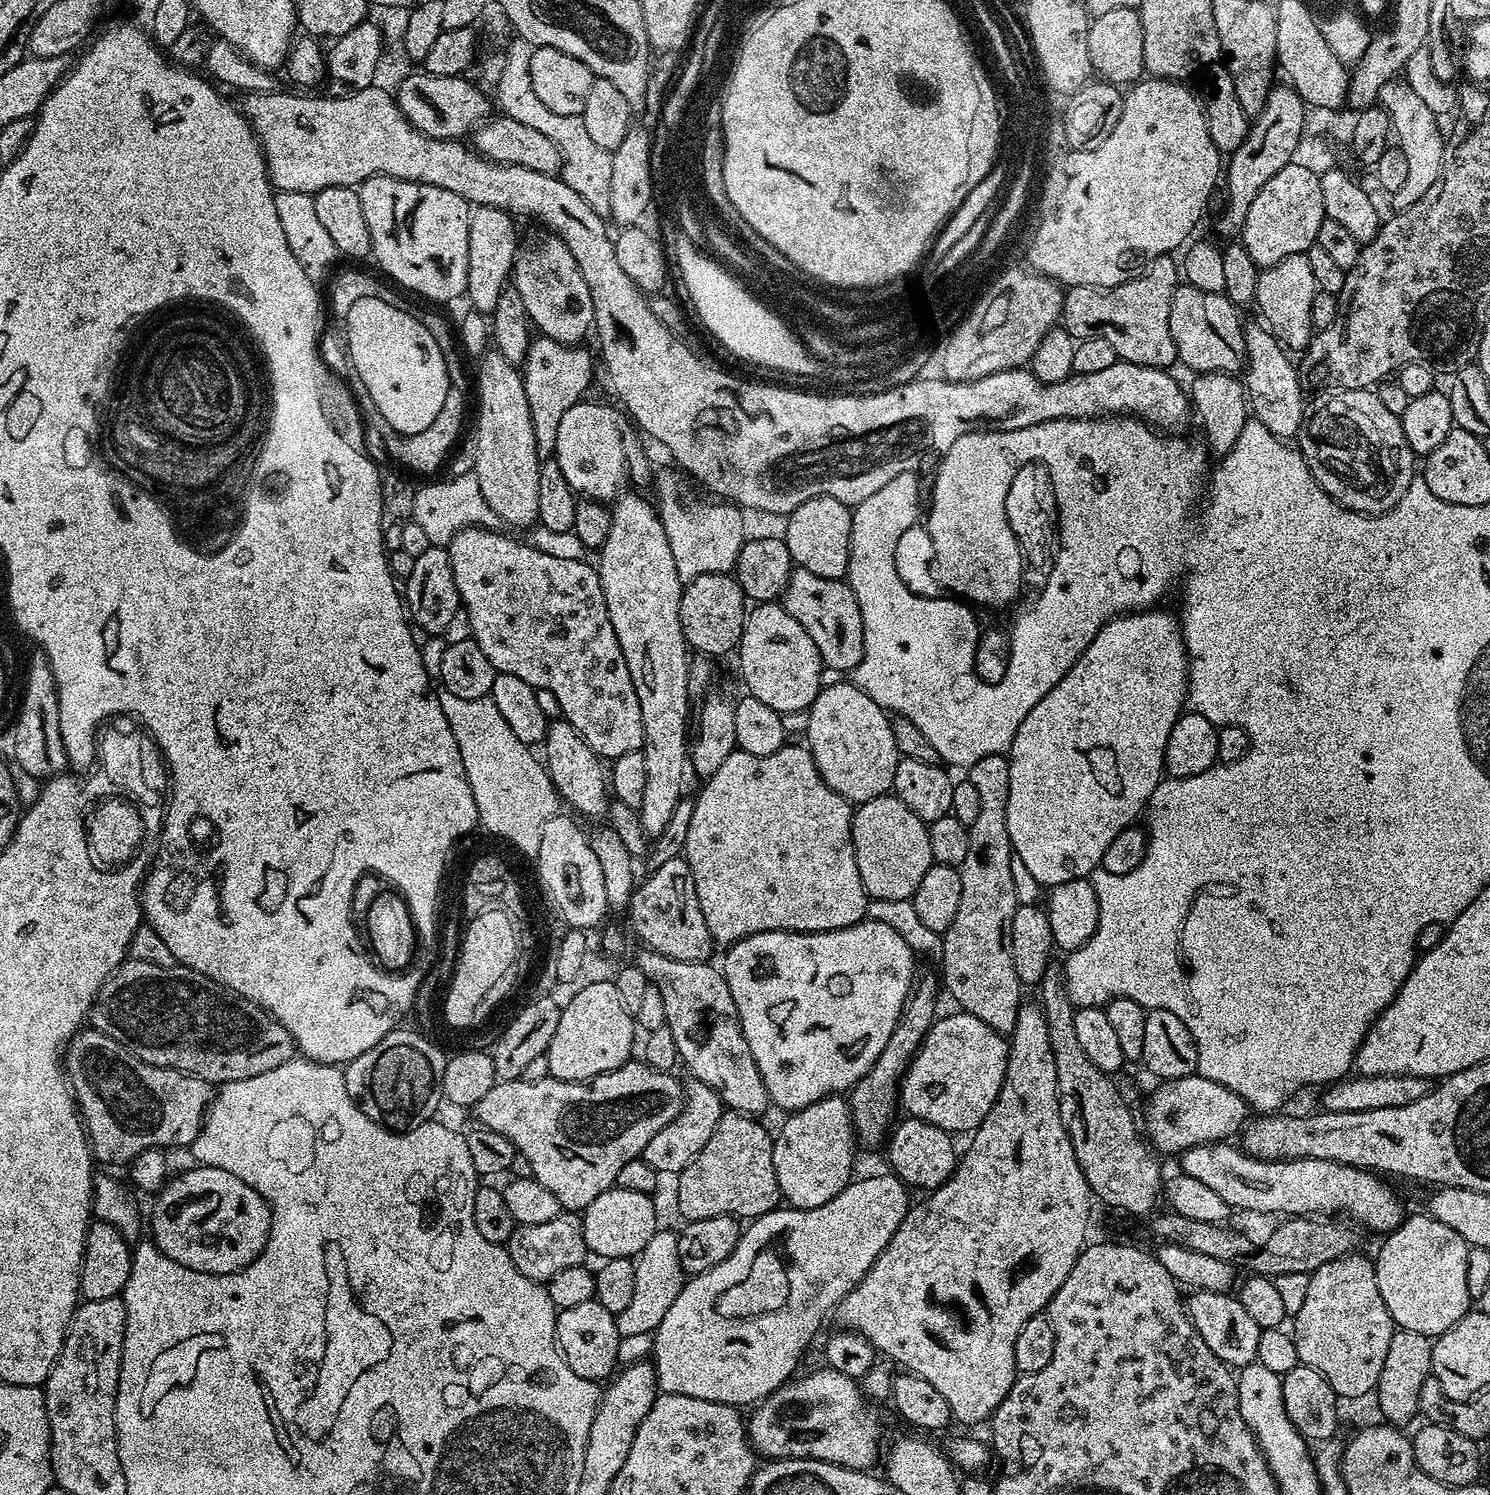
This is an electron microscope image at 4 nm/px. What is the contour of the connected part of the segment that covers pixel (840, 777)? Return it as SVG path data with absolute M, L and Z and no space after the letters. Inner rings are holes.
M832 684L821 687L814 702L807 708L808 740L807 747L812 750L812 757L830 790L834 790L843 800L853 806L870 802L879 796L887 796L892 792L894 770L902 759L898 746L894 746L894 730L889 713L870 698L858 685Z

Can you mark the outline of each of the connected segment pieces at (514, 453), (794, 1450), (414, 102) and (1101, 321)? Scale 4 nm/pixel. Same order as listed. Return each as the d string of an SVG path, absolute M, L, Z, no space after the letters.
M489 350L482 357L484 365L476 380L476 396L480 399L480 409L476 412L476 467L478 486L482 486L482 498L494 510L501 521L513 524L516 528L531 529L540 519L538 514L538 478L542 458L536 449L534 422L530 416L530 402L526 400L524 378L521 369L510 363L502 354Z
M820 1366L817 1372L799 1376L781 1385L751 1409L752 1417L749 1415L746 1420L748 1443L764 1458L821 1460L841 1464L843 1468L871 1469L871 1464L880 1452L880 1416L876 1413L877 1405L870 1402L864 1389L853 1377L838 1374L838 1370L833 1368Z
M417 70L413 76L399 81L394 95L404 117L422 134L436 140L460 140L468 131L469 135L479 128L494 112L493 101L488 101L483 90L475 88L464 76L430 76Z
M1171 255L1154 258L1139 274L1113 288L1071 285L1064 293L1062 326L1075 341L1087 336L1106 338L1125 364L1171 369L1178 360L1170 338L1170 302L1178 287L1178 264L1172 259Z

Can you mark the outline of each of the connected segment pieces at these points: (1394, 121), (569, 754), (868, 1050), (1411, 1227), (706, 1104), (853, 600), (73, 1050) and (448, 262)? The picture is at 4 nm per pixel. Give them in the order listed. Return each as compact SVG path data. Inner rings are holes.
M1403 79L1388 80L1382 86L1378 104L1388 116L1391 135L1402 150L1402 154L1406 154L1408 164L1406 183L1399 190L1391 193L1390 200L1393 209L1409 208L1414 206L1414 202L1418 202L1418 198L1422 198L1422 194L1426 194L1426 190L1430 190L1430 186L1434 186L1444 161L1446 136L1445 133L1440 133L1441 121L1432 107L1422 98L1418 98L1418 94L1414 94L1414 90Z
M556 718L548 725L542 751L542 760L547 767L548 777L556 788L557 797L563 803L565 800L573 808L573 813L607 817L610 807L610 784L606 779L606 768L601 757L597 756L594 750L590 750L586 738L582 738L582 734L578 734L578 730L574 730L574 726L568 720Z
M865 918L859 924L836 928L833 932L763 932L742 938L727 949L722 963L722 971L726 978L726 986L730 986L730 994L734 998L734 1006L738 1006L738 1018L742 1026L742 1034L746 1042L750 1042L750 1054L754 1054L754 1062L758 1062L758 1070L762 1074L762 1082L768 1091L768 1099L773 1105L785 1108L791 1114L818 1102L824 1096L844 1094L851 1090L874 1066L878 1054L886 1050L886 1042L890 1042L890 1034L894 1034L894 1026L902 1014L904 1004L912 995L914 981L917 979L916 961L918 956L896 930L884 922Z
M1409 1215L1404 1223L1393 1232L1383 1237L1384 1245L1380 1253L1374 1256L1376 1277L1378 1278L1378 1294L1382 1294L1382 1302L1386 1310L1390 1310L1390 1318L1397 1329L1414 1330L1418 1334L1435 1338L1442 1335L1454 1322L1458 1322L1470 1310L1470 1297L1466 1290L1466 1258L1469 1245L1450 1226L1438 1222L1432 1216Z
M689 1079L684 1089L682 1110L676 1115L674 1122L662 1126L662 1130L658 1130L658 1134L654 1134L654 1138L646 1142L642 1158L658 1174L678 1174L683 1168L690 1166L690 1162L700 1153L702 1146L710 1142L710 1134L714 1134L714 1126L718 1126L721 1115L719 1094L701 1080Z
M793 567L788 585L782 597L784 608L814 638L818 646L821 665L836 672L851 673L864 653L864 635L862 634L862 614L854 590L844 580L822 578L810 574L810 570Z
M91 1026L77 1031L69 1039L62 1053L62 1063L68 1077L68 1087L76 1098L76 1106L88 1134L88 1145L92 1147L93 1157L99 1163L101 1160L104 1164L127 1165L135 1156L151 1148L187 1149L198 1138L214 1095L213 1085L202 1078L142 1062L142 1058L114 1042L114 1038L97 1032Z
M372 176L359 185L358 191L366 226L370 226L371 255L376 256L381 270L389 276L385 277L401 289L409 288L428 300L456 300L459 296L461 299L468 286L468 201L458 198L458 194L450 194L450 190L442 186L399 180L393 176Z

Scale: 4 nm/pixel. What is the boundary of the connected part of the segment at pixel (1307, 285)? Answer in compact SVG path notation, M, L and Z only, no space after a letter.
M1290 254L1274 266L1259 269L1257 278L1255 307L1260 307L1263 323L1269 332L1284 345L1285 349L1303 350L1312 341L1314 329L1310 318L1310 306L1317 294L1310 258L1306 254Z

